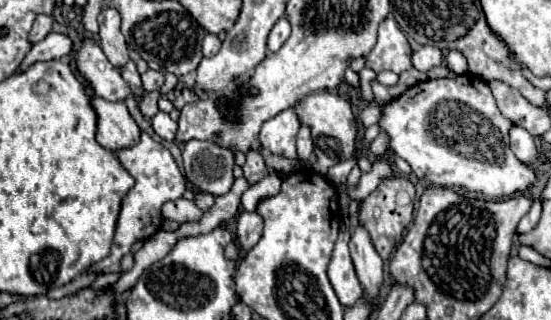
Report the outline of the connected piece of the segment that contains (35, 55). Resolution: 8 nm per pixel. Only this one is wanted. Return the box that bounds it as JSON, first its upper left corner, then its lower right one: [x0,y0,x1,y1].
[19,33,73,71]

